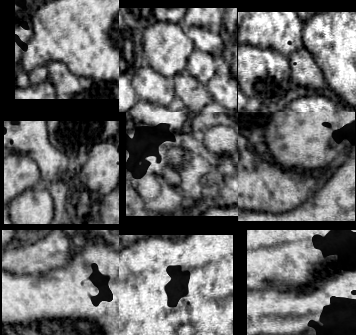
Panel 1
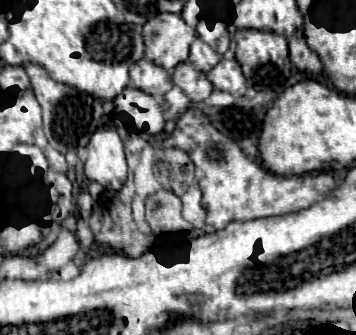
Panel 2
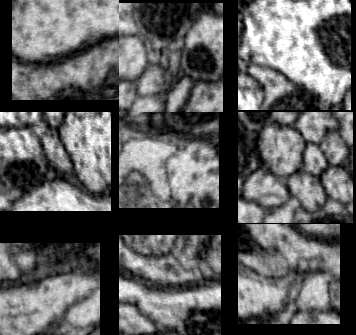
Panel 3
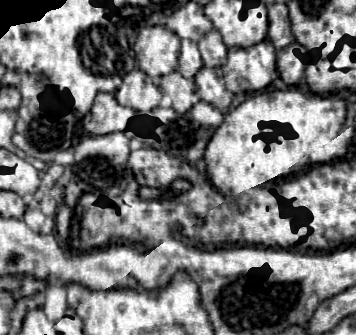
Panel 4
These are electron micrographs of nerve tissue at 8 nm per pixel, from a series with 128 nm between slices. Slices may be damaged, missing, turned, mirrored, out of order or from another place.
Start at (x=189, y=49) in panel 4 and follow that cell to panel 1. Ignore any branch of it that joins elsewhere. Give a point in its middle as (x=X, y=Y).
(x=201, y=65)

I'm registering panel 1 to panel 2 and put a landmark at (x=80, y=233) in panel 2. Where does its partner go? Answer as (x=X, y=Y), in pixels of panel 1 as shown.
(x=70, y=236)

